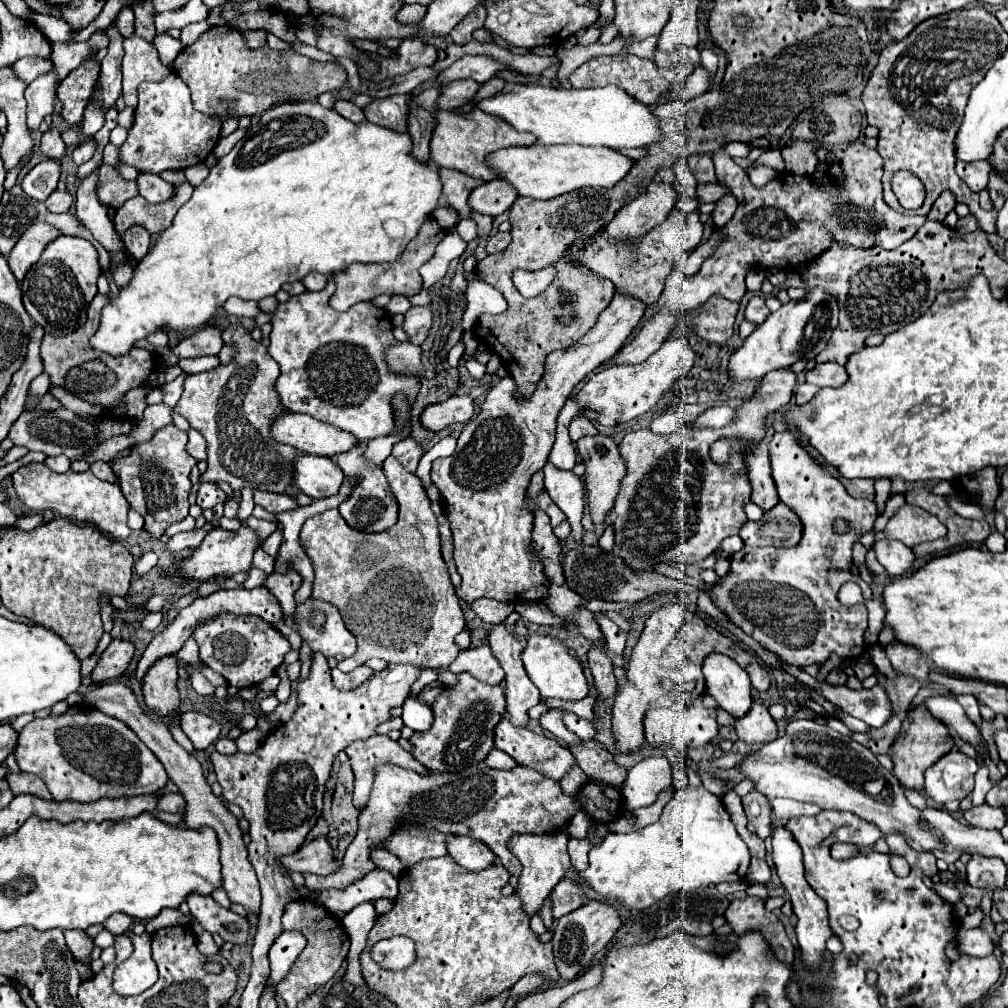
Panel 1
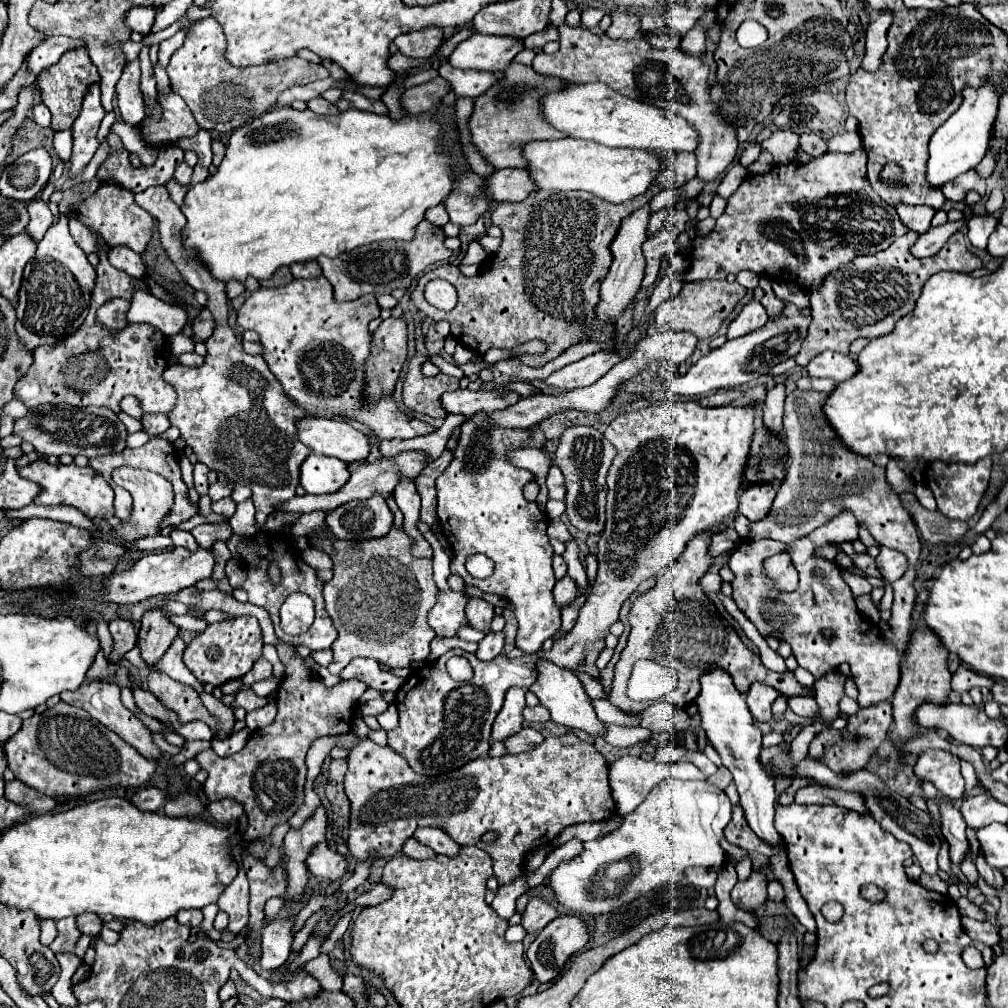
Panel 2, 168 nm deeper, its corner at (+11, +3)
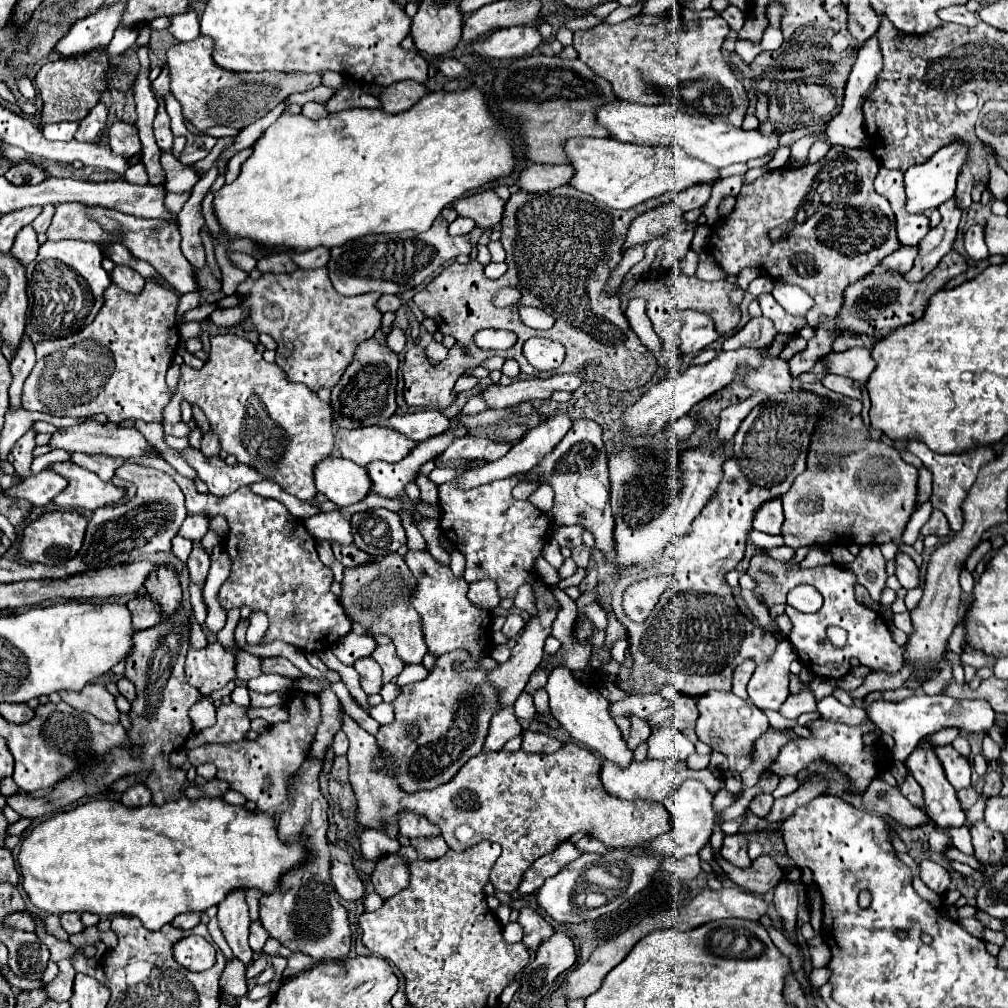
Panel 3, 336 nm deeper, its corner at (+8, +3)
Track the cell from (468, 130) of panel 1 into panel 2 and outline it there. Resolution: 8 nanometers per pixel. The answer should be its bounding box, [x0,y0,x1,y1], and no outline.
[468,64,566,170]

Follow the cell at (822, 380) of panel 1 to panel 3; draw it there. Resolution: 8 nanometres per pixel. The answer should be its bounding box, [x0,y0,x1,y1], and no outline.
[823,348,875,382]

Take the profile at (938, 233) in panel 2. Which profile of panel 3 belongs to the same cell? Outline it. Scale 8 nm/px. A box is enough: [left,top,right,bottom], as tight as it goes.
[881,248,915,274]

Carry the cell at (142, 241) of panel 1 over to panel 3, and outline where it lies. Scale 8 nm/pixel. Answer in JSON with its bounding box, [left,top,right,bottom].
[111,266,145,294]

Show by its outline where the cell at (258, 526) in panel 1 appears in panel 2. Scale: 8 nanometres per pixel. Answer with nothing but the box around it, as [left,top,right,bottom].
[136,186,310,528]

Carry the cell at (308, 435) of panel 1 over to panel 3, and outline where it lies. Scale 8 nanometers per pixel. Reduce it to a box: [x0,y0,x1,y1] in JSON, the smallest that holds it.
[335,426,417,466]

